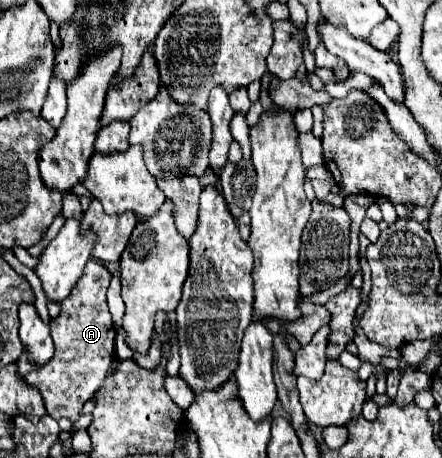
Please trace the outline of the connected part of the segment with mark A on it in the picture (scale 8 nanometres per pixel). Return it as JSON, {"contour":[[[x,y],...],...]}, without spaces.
{"contour":[[[89,260],[79,284],[71,296],[61,302],[61,314],[51,320],[51,338],[55,342],[55,356],[39,370],[25,374],[25,382],[39,390],[47,414],[55,420],[69,418],[73,428],[81,416],[83,404],[103,386],[109,364],[115,358],[115,328],[107,310],[107,288],[111,274],[97,260]]]}

